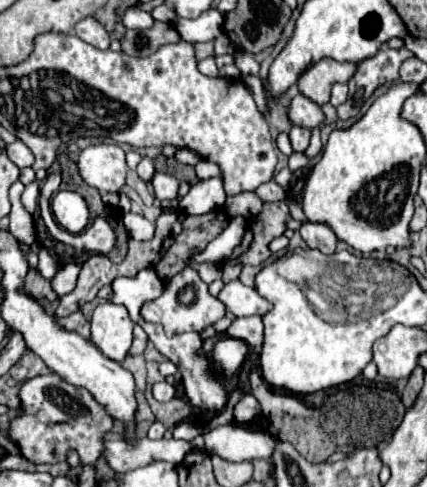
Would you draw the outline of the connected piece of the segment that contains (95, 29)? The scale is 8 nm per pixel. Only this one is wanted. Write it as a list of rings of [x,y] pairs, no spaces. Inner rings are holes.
[[[94,17],[82,19],[82,21],[74,27],[74,33],[76,33],[82,41],[86,41],[86,43],[98,47],[98,49],[108,49],[108,47],[110,47],[110,35],[108,35],[108,31],[106,31]]]

